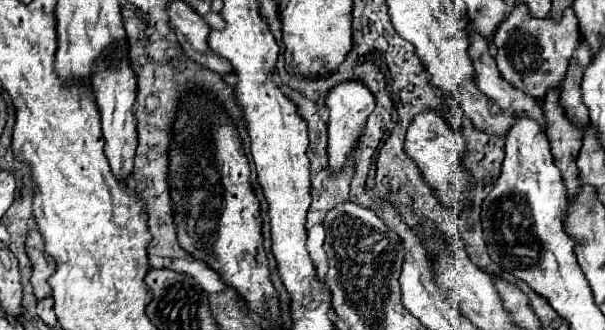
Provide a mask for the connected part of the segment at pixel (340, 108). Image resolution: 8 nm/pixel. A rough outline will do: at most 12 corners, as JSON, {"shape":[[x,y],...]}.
{"shape":[[345,81],[327,95],[329,169],[339,173],[375,109],[371,91]]}

